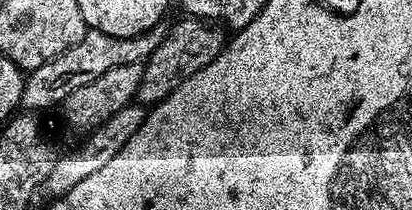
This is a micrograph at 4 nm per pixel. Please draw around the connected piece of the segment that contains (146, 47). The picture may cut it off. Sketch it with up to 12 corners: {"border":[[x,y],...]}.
{"border":[[91,29],[52,62],[27,72],[23,110],[63,104],[114,65],[143,63],[168,36]]}

